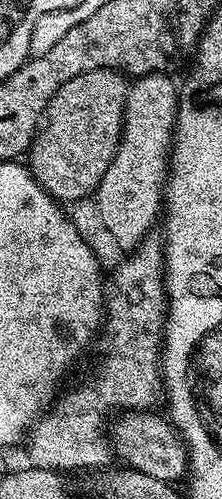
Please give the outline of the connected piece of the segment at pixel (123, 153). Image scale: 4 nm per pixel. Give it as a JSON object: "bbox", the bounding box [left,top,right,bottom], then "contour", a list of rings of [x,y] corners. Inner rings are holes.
{"bbox":[95,72,179,248],"contour":[[[158,72],[156,74],[143,74],[140,75],[130,85],[129,94],[125,97],[125,123],[121,129],[121,139],[119,140],[119,148],[115,152],[115,156],[111,160],[111,164],[107,164],[107,172],[103,172],[103,180],[99,184],[95,195],[95,201],[97,201],[97,214],[101,217],[101,222],[105,225],[105,230],[118,242],[121,246],[127,246],[127,248],[134,248],[140,244],[154,229],[153,221],[158,221],[159,215],[163,210],[163,187],[167,177],[167,171],[169,169],[169,152],[173,149],[173,127],[177,125],[177,95],[179,93],[178,83],[172,82],[170,75],[165,72]]]}

